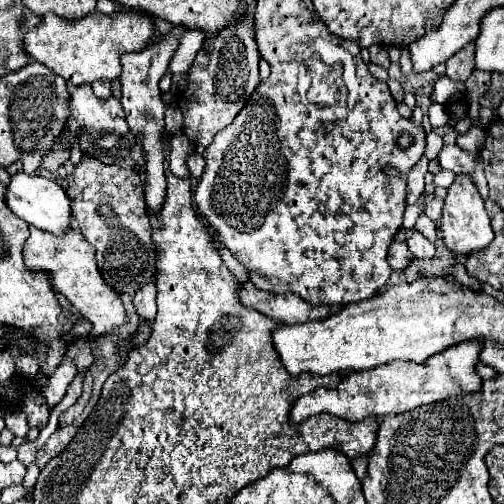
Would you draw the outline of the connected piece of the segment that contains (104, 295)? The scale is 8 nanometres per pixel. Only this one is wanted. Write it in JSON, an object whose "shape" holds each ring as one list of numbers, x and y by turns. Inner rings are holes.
{"shape":[[29,226,31,236,25,244,25,266,31,272,45,272,51,276,51,286,59,294,63,294,73,308,93,324,91,336,105,334,125,322,125,308,121,302,121,296,107,288,103,284,103,278,99,276,97,264,95,264,95,248,83,238,81,232,69,228,63,236,55,236,51,232,39,230,35,226]]}

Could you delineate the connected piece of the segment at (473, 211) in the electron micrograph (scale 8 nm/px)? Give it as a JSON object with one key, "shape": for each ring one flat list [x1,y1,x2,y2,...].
{"shape":[[457,176,455,182,449,188,449,194,445,198,445,208,443,208,443,218,439,222,439,230,443,236,443,244,453,250,453,260,457,258,467,258,473,254,473,250,483,250,491,244,493,240,493,228,489,222,489,216,483,206,483,198,477,192,477,186,471,182,469,176]]}

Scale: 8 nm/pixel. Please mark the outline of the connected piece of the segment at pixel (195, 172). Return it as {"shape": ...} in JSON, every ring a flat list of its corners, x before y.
{"shape":[[191,154,191,158,187,158,187,166,189,166,191,176,199,180,201,174,203,174,203,168,205,168,205,160,203,160,203,156,199,156,199,154]]}

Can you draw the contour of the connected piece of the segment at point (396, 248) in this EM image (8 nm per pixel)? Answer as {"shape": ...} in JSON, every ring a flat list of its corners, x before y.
{"shape":[[393,242,391,244,391,248,389,248,389,254,387,254,387,260,389,260,389,266,393,268,393,270,405,270,407,266,409,266,409,262,413,260,413,256,411,256,411,252,409,252,409,248,407,248,407,244,405,242]]}

